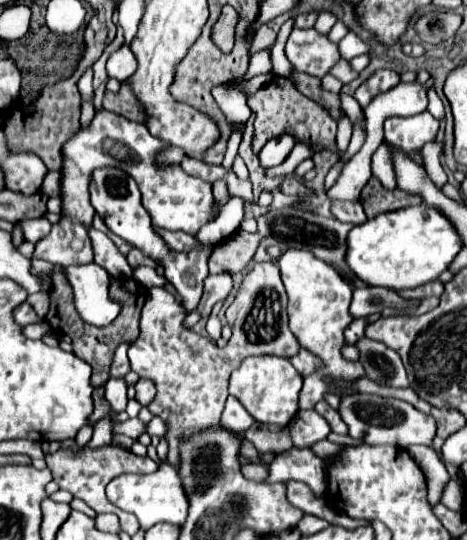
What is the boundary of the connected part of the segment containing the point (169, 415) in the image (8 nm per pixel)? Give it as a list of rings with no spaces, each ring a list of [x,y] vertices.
[[[271,260],[267,262],[259,262],[253,266],[253,270],[243,278],[237,296],[233,300],[233,304],[227,308],[227,322],[235,322],[235,330],[233,336],[229,338],[225,348],[219,348],[215,342],[206,337],[202,337],[191,330],[183,328],[183,318],[185,318],[185,308],[181,306],[181,302],[169,294],[165,288],[151,288],[149,290],[149,300],[143,306],[141,312],[141,334],[139,338],[131,344],[129,348],[129,362],[131,370],[136,372],[140,378],[153,380],[157,390],[153,402],[149,404],[149,410],[163,418],[165,422],[169,422],[169,432],[165,436],[165,440],[169,442],[169,464],[179,468],[181,464],[181,456],[179,456],[179,444],[181,438],[191,438],[199,432],[205,432],[213,426],[219,424],[221,412],[225,408],[225,400],[227,400],[227,380],[229,374],[233,372],[241,364],[243,358],[247,356],[261,356],[261,354],[269,354],[269,344],[297,344],[293,338],[293,332],[287,326],[287,294],[281,282],[281,274],[279,274],[279,266]]]

